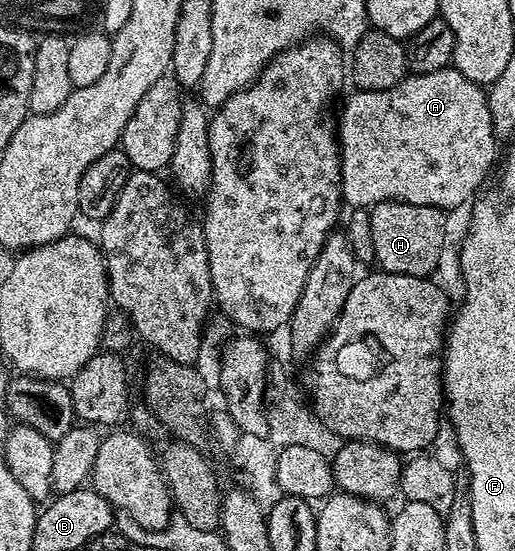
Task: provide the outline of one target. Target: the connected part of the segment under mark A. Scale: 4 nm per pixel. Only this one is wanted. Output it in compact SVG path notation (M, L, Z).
M452 66L440 68L434 72L423 72L420 74L409 74L405 79L391 86L390 89L369 91L354 91L354 96L341 108L341 120L339 116L339 151L341 154L341 198L350 209L364 208L366 210L375 204L381 204L385 200L398 200L404 204L415 206L435 206L442 210L457 208L460 204L468 205L478 195L477 187L489 176L493 163L498 163L499 148L497 144L499 137L493 132L493 119L484 87L459 74L459 70Z

